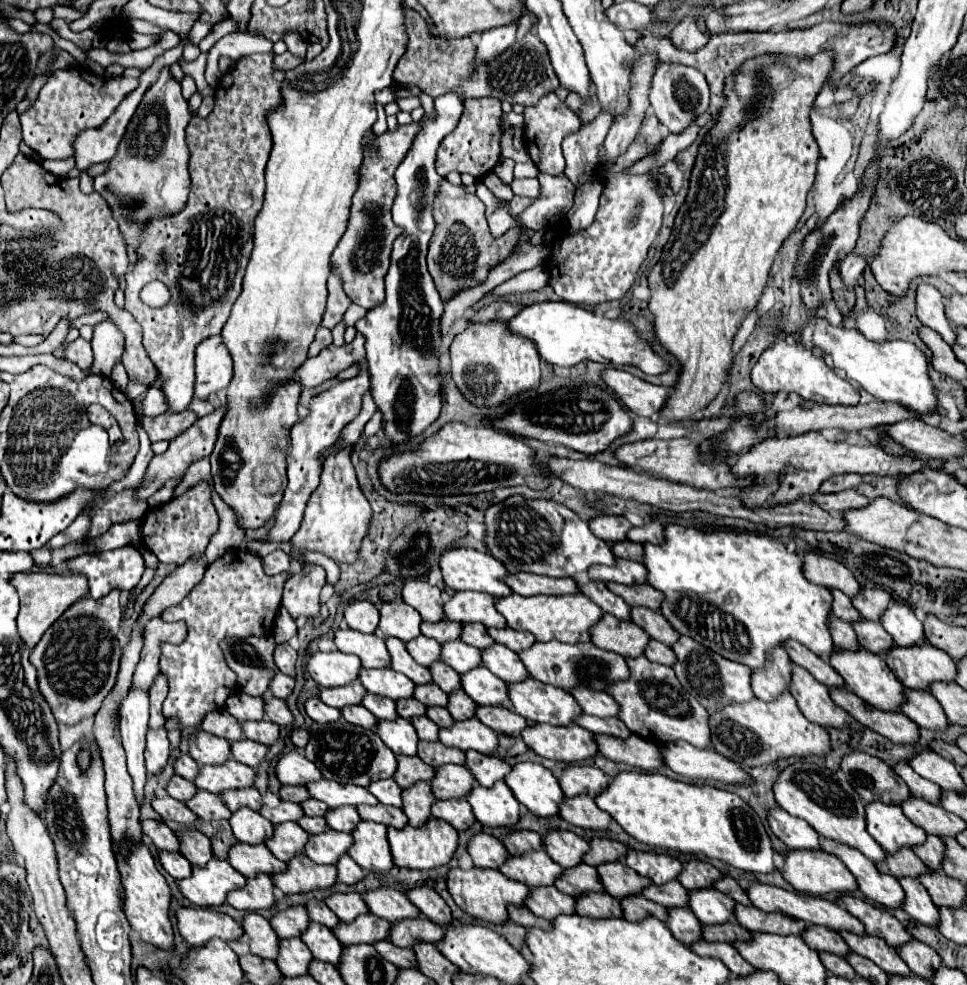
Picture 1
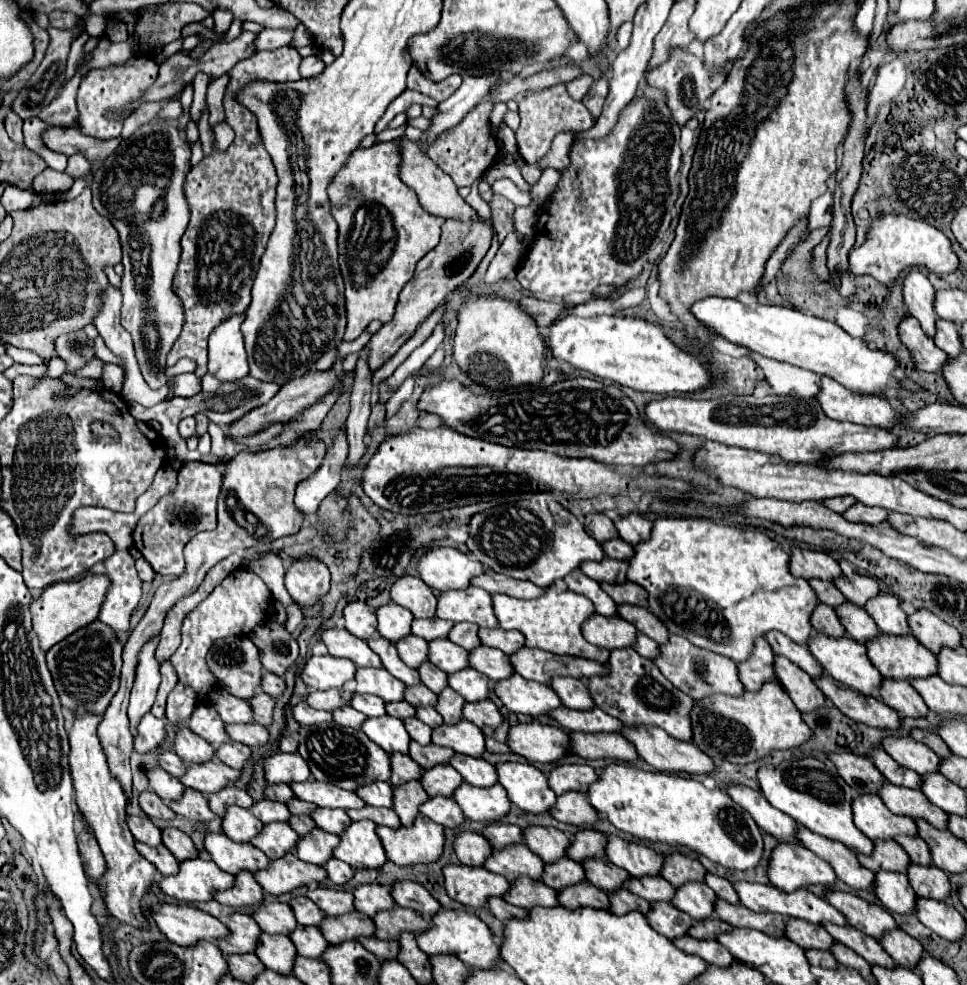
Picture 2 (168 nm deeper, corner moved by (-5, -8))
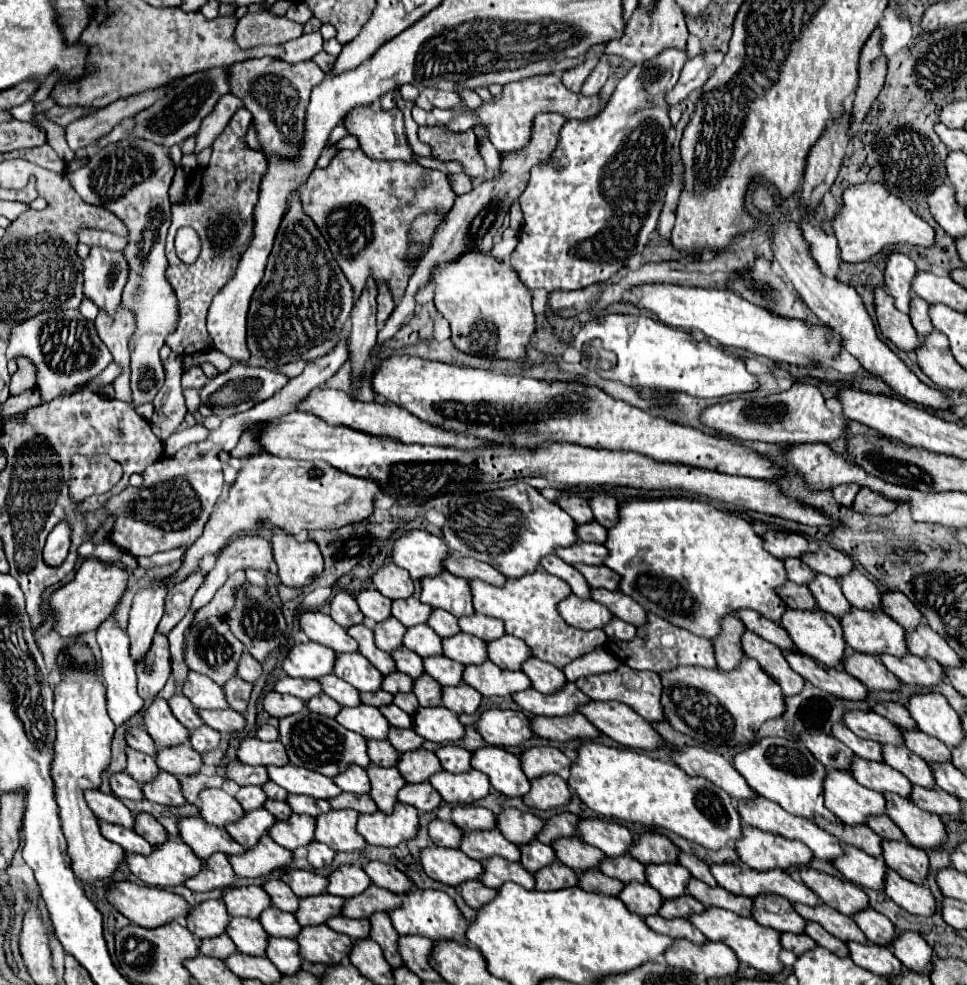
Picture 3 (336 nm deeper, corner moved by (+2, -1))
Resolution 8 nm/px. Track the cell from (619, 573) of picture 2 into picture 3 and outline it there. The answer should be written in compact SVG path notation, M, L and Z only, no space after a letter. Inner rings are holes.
M575 542L573 546L567 548L557 548L555 554L565 560L567 564L603 564L607 548L603 544L595 544L595 542Z

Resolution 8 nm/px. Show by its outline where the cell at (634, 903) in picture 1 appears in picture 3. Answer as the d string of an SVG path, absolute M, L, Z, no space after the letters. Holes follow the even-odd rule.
M591 868L583 874L579 874L579 888L587 890L587 892L599 892L599 894L609 894L609 896L617 896L621 892L621 882L615 878L609 878L605 874L601 874L597 868Z

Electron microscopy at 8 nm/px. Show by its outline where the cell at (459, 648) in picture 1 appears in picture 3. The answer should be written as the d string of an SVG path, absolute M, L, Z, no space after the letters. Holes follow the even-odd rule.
M425 624L425 626L411 626L405 632L403 646L419 654L421 658L433 656L433 654L443 654L441 650L441 638Z

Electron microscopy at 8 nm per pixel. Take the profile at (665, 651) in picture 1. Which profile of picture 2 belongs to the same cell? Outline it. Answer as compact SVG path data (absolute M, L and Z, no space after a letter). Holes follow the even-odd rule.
M642 633L638 635L638 639L636 639L636 643L632 645L632 649L636 649L636 653L640 653L642 657L648 657L648 659L656 659L656 657L660 657L658 643L652 641L650 637L642 635Z

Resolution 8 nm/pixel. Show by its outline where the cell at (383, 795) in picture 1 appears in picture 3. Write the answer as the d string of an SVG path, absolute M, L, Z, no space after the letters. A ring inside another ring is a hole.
M349 766L345 772L337 774L337 778L333 778L333 782L341 790L351 792L351 794L369 794L369 790L371 790L369 778L361 766Z

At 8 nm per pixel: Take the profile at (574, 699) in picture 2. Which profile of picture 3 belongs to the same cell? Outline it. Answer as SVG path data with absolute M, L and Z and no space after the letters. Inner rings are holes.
M533 656L525 660L525 664L521 666L521 672L525 672L525 676L531 680L531 686L541 694L551 694L553 690L559 690L567 682L565 674L559 668L555 668L553 664L541 662Z

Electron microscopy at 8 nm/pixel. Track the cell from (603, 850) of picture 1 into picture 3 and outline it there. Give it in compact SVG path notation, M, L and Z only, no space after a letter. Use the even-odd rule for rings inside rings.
M571 812L555 814L555 816L551 816L549 820L545 820L545 826L543 826L543 830L537 834L537 838L539 838L543 844L549 844L549 842L553 842L553 840L559 838L559 836L571 836L571 834L575 834L577 820L579 820L579 816L575 816L575 814L571 814Z

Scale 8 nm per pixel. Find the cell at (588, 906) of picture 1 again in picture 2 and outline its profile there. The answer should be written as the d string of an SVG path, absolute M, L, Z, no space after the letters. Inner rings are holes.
M582 883L582 885L572 885L564 891L560 891L558 901L566 909L580 909L580 907L594 907L594 909L606 909L610 911L610 901L608 895L594 885Z

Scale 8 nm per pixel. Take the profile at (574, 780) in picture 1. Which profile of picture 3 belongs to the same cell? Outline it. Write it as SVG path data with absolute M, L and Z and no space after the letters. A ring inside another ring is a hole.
M535 746L527 748L519 756L521 768L529 780L543 776L543 774L557 774L563 768L571 766L571 760L553 746Z

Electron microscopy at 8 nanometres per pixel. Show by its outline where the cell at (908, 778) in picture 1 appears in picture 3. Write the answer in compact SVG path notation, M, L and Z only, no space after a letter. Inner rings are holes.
M837 724L833 726L831 734L841 740L847 748L851 748L855 754L859 754L861 758L867 758L867 760L877 760L877 762L883 762L881 758L881 746L873 740L865 740L865 738L859 738L857 734L853 734L845 724Z

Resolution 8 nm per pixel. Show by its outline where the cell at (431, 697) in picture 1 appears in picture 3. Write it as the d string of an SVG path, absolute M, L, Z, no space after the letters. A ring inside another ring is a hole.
M395 670L393 674L387 674L383 676L383 682L381 682L381 690L385 692L391 692L391 694L397 694L397 692L411 692L411 676Z

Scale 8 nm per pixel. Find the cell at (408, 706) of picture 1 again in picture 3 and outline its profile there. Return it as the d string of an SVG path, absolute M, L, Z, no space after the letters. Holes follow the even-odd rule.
M377 690L377 692L361 692L361 702L379 708L379 706L391 704L393 702L393 694L383 692L383 690Z

